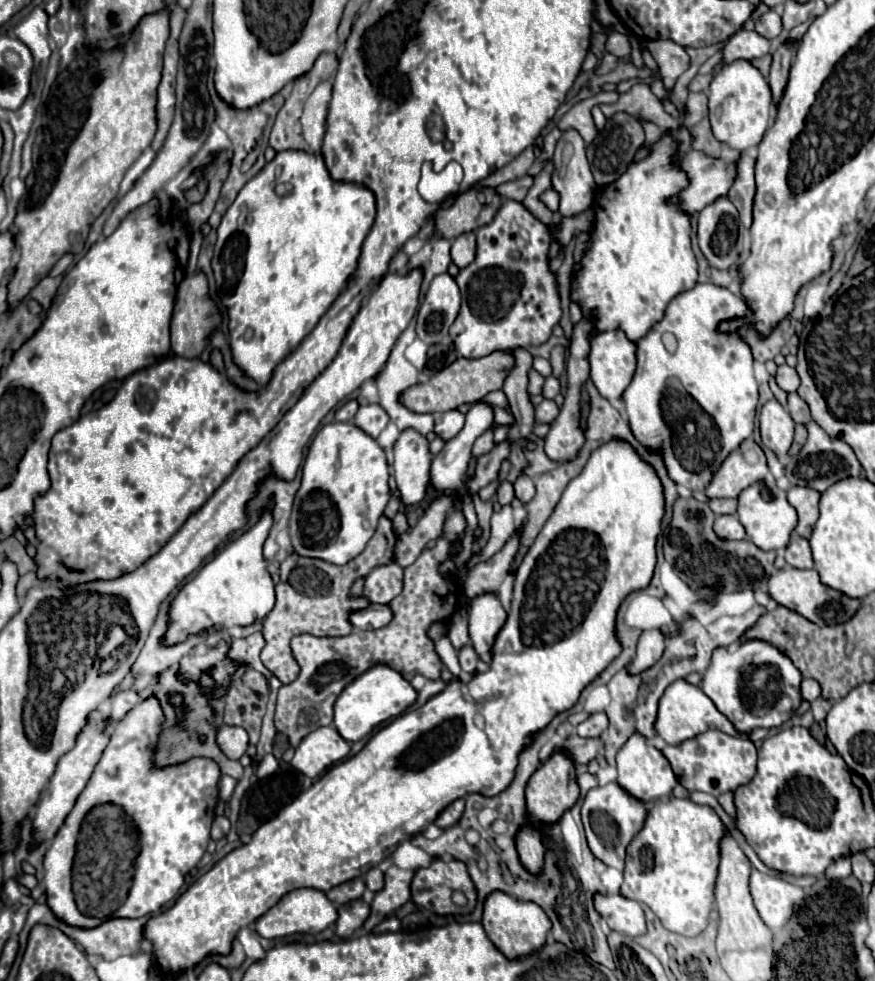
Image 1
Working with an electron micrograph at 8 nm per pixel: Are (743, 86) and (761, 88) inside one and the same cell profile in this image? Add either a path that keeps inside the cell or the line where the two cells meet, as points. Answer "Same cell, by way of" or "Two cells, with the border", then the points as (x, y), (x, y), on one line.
Same cell, by way of (752, 81)

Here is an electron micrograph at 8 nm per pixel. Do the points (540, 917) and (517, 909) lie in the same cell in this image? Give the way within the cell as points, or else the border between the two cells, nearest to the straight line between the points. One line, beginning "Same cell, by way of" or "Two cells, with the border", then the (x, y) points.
Same cell, by way of (529, 913)

